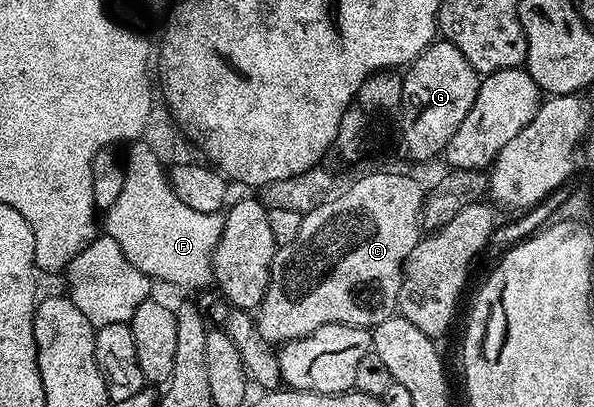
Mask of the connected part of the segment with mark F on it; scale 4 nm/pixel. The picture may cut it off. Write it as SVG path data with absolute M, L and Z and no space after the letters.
M136 141L127 148L122 194L114 205L106 208L102 227L108 230L107 238L126 253L126 261L134 265L134 269L142 269L148 278L160 283L173 283L176 287L189 287L196 291L199 287L212 287L214 276L212 273L212 254L216 252L218 241L222 237L224 215L220 211L214 213L198 213L198 209L190 209L186 201L182 201L172 192L169 180L166 178L165 164L155 155L154 150L143 141Z

